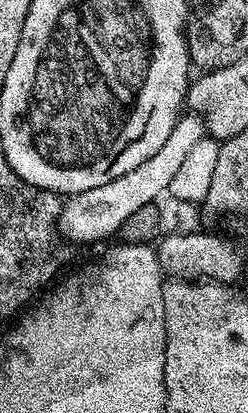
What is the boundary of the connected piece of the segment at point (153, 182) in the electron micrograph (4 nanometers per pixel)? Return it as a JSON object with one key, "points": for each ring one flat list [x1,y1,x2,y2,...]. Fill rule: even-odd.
{"points":[[183,114,178,117,172,134,168,134,168,142,148,158,148,162,140,162,136,170,128,170,128,174,120,174,120,178,112,178,112,182,104,182,102,186,92,186,92,190,75,192,62,205,62,213,58,215,58,228,70,240,78,244,94,244,97,240,106,240,109,236,117,237,121,233,126,219,140,206,153,204,156,194,168,188,172,178,179,173,184,158,192,148,207,135,206,122,201,115]]}

